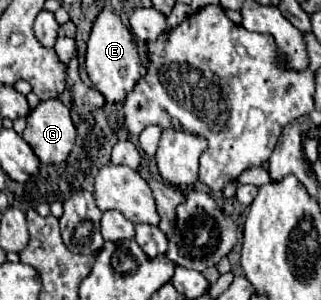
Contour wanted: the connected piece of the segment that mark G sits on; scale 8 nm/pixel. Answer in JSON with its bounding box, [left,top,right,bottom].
[21,99,75,165]

